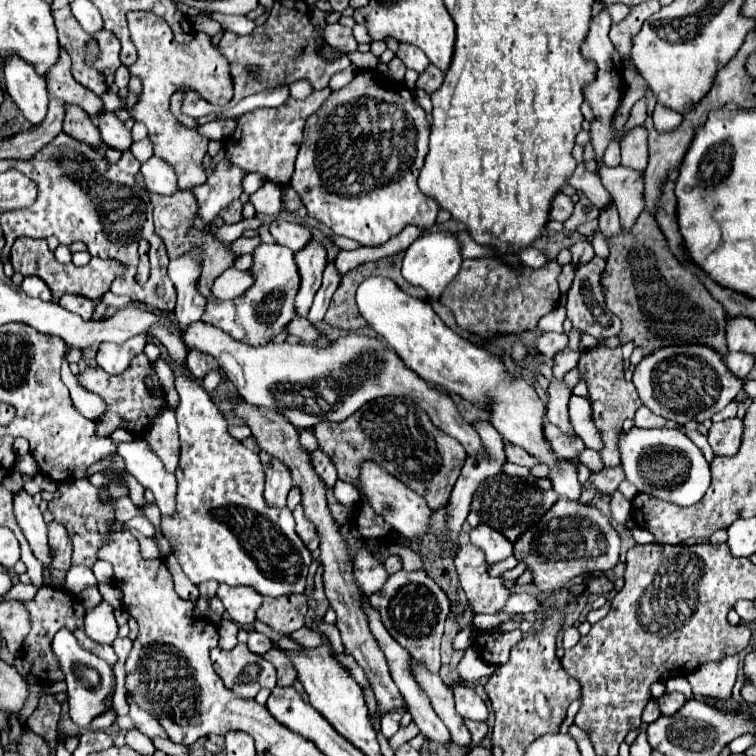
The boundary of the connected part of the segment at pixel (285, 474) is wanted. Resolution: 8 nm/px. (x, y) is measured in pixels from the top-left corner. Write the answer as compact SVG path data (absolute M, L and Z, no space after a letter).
M260 451L260 461L266 473L266 501L270 501L270 505L286 505L286 495L292 487L292 475L288 465L284 465L282 461L278 461L276 457L270 457L268 453Z

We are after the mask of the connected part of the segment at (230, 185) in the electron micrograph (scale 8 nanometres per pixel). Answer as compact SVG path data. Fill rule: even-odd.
M220 161L216 171L208 177L208 181L192 189L198 201L198 217L206 225L204 233L212 233L214 231L212 221L218 219L218 213L242 195L240 187L242 177L244 177L242 169L236 169L236 165Z

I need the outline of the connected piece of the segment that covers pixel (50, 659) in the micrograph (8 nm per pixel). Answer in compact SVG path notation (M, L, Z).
M42 585L42 587L38 589L36 597L30 599L30 601L26 601L24 607L26 607L28 615L30 615L30 625L32 625L32 627L30 627L30 633L26 635L26 639L24 639L24 643L22 643L22 651L24 651L24 657L26 657L26 659L30 661L30 665L32 665L32 675L36 675L40 683L58 683L58 681L64 679L64 677L62 677L62 671L58 669L58 661L54 661L54 653L52 653L52 649L50 649L52 637L54 637L62 627L68 627L68 629L76 635L78 643L80 643L84 649L90 649L94 655L106 659L106 661L112 663L112 665L118 661L118 657L116 657L116 653L114 653L114 649L112 649L110 645L100 645L100 643L92 641L92 639L84 633L84 615L86 615L86 609L82 607L80 599L78 599L76 595L72 595L70 591L66 593L62 587Z

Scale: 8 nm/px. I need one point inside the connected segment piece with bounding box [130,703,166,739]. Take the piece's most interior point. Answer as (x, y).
(142, 721)

